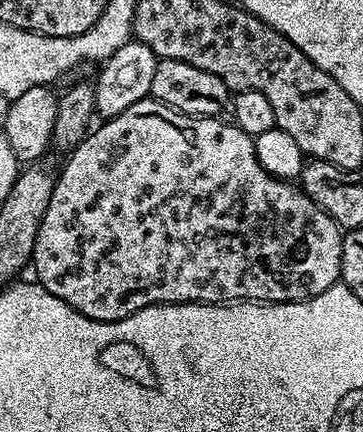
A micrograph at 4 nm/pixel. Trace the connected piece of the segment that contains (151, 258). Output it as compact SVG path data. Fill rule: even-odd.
M146 98L133 103L115 117L104 119L99 129L96 127L88 131L87 137L66 157L67 165L58 169L53 198L49 198L49 210L45 210L41 230L37 230L33 269L34 279L40 286L89 318L120 320L151 304L284 304L294 300L312 300L317 294L329 290L329 286L340 283L344 229L332 216L325 214L317 202L310 200L302 187L269 175L261 162L257 162L253 137L245 134L245 130L238 128L234 122L224 120L213 116L187 116Z

